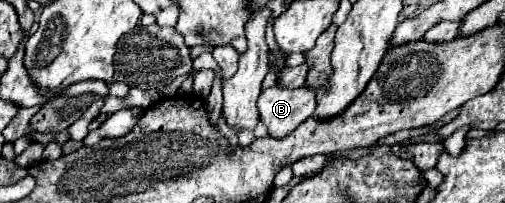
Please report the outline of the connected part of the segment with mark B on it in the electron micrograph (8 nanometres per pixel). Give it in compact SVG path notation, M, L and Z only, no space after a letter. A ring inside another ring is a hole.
M278 85L264 89L258 99L260 121L268 127L272 137L282 139L314 113L314 97L316 91L306 85L298 89L286 89Z

